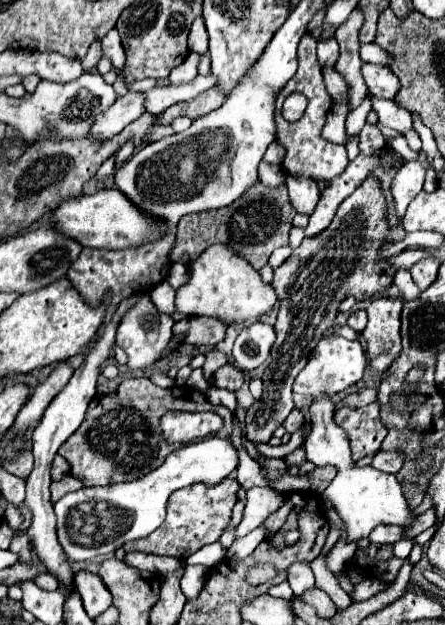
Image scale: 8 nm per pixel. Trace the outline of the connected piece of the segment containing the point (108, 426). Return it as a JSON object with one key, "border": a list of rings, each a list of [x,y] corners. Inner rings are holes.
{"border":[[[125,378],[117,392],[95,396],[89,404],[87,416],[77,432],[59,448],[59,454],[69,460],[71,474],[91,482],[91,486],[105,486],[113,482],[127,482],[141,478],[155,470],[179,444],[169,444],[161,440],[159,416],[169,410],[189,410],[189,412],[213,411],[221,416],[225,428],[216,434],[231,442],[233,412],[223,406],[214,406],[205,394],[191,390],[187,386],[159,388],[149,378]]]}

